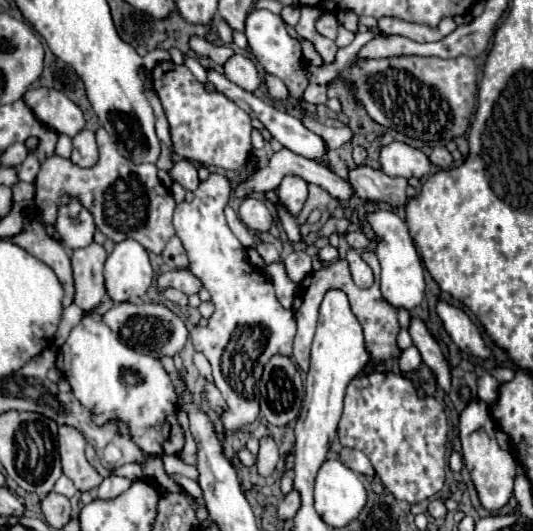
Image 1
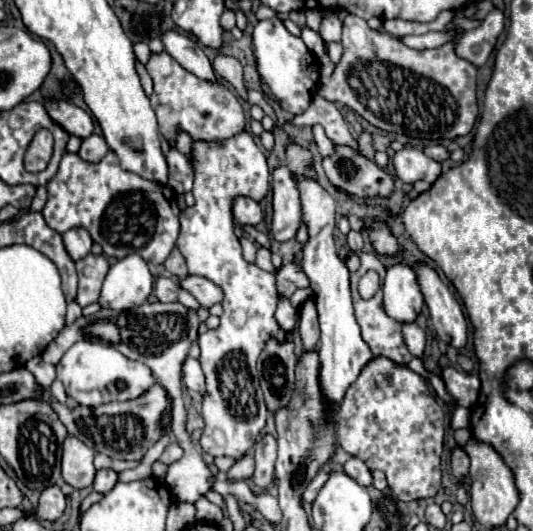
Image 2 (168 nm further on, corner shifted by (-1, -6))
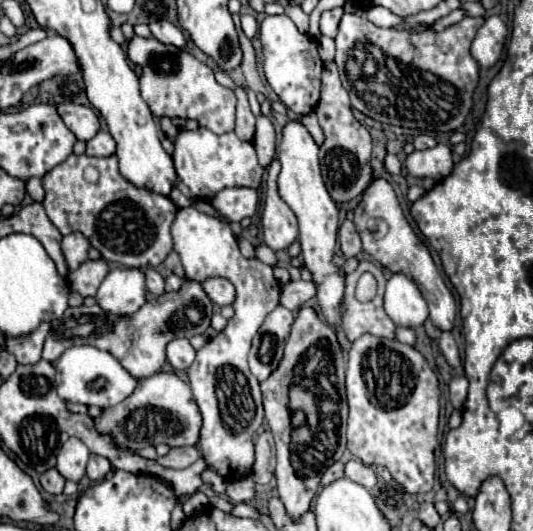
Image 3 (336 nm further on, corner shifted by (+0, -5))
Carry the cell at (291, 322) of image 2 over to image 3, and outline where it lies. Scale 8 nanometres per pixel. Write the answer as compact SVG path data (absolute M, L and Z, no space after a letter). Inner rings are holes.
M277 305L259 327L259 333L255 335L249 351L249 369L259 381L269 377L269 373L279 365L293 317L293 311L285 309L283 305Z

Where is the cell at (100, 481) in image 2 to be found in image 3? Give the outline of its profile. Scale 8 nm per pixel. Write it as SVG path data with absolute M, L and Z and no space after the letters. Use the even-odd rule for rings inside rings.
M91 455L89 457L89 463L87 463L87 477L91 481L101 481L105 475L111 473L111 465L109 465L109 459L101 457L101 455Z

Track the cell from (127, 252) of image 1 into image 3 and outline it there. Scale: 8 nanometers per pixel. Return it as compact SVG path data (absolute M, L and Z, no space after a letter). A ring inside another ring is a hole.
M115 267L103 279L95 299L111 315L129 317L145 303L145 275L139 269Z

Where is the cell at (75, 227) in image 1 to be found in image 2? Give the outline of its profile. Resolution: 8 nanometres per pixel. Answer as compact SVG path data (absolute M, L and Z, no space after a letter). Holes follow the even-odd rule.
M72 228L62 234L62 240L64 240L66 252L70 254L72 260L84 258L92 248L92 238L86 228Z

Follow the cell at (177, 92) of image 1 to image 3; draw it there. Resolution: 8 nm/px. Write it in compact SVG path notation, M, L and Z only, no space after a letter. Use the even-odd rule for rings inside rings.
M133 35L127 45L127 57L131 63L141 67L141 75L139 75L141 97L147 101L153 115L157 115L157 117L161 117L161 115L175 117L177 115L177 117L195 119L195 121L199 121L201 127L207 127L209 131L213 131L217 135L233 131L233 127L235 127L235 95L233 95L233 91L221 87L213 77L213 69L207 67L205 63L201 63L199 59L195 59L189 51L177 49L175 45L165 45L165 43L157 41L155 37Z

